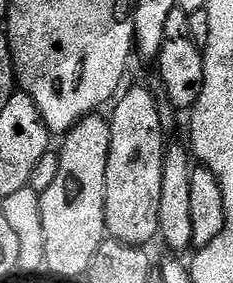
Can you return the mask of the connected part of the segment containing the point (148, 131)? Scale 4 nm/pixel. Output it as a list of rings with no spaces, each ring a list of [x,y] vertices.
[[[139,86],[127,92],[112,105],[113,116],[109,120],[111,150],[107,158],[105,230],[120,244],[145,246],[148,240],[158,239],[159,194],[163,190],[167,137],[159,122],[155,98],[148,89]]]

